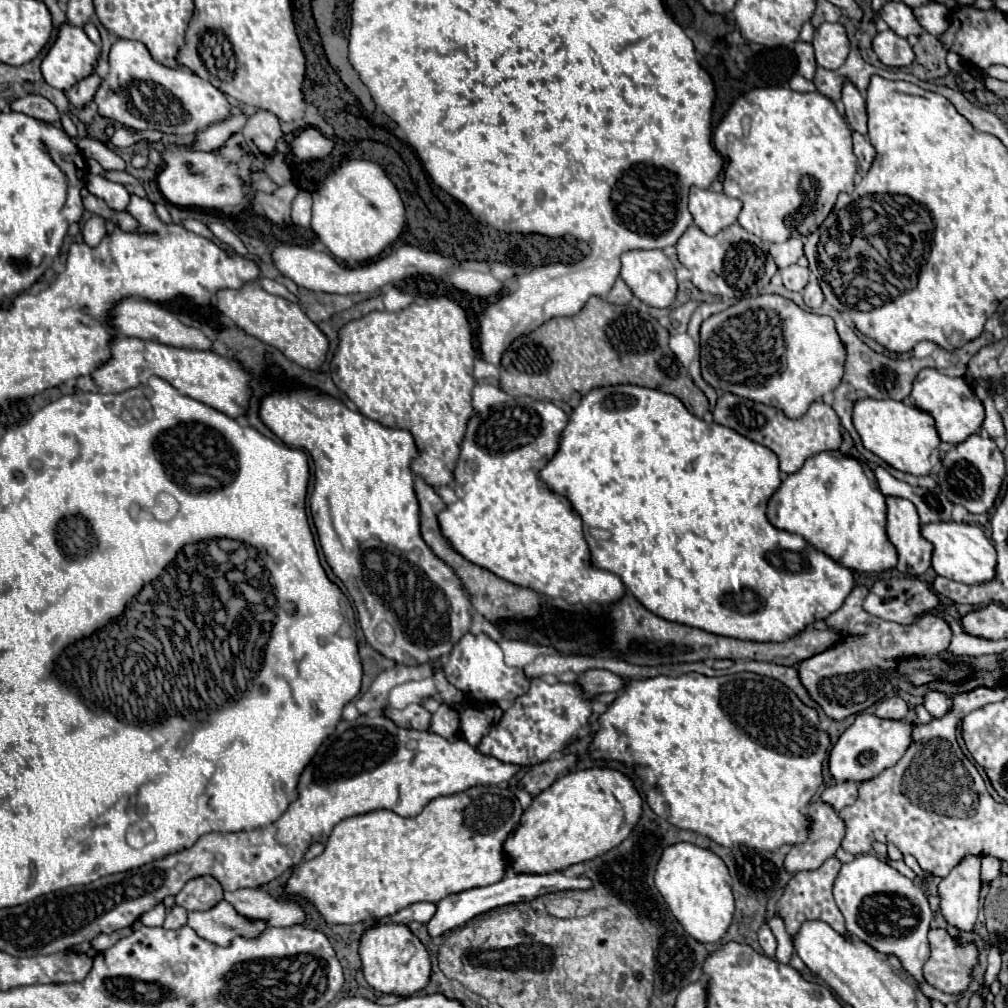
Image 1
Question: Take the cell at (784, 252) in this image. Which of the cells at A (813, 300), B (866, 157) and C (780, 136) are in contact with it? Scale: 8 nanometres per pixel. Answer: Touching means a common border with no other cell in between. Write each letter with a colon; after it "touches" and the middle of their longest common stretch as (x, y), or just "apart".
A: apart
B: apart
C: touches (785, 240)

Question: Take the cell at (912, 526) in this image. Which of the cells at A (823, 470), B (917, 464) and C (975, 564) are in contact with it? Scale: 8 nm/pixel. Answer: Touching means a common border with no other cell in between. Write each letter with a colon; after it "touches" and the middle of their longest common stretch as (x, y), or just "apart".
A: touches (886, 533)
B: apart
C: touches (927, 541)

